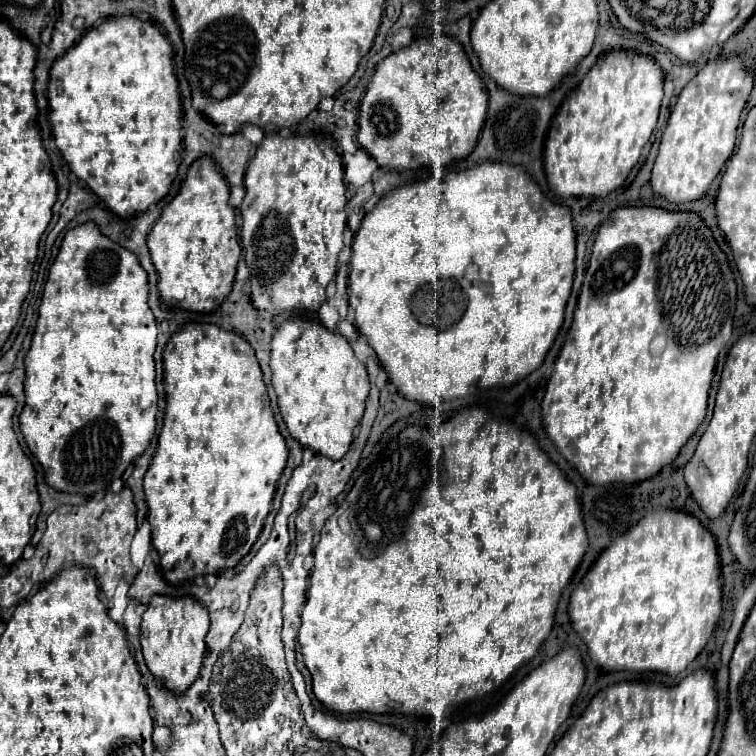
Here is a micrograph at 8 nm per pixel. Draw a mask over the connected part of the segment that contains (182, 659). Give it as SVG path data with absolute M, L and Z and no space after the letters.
M155 595L143 613L141 625L141 649L147 669L165 689L181 695L199 677L199 669L205 657L205 635L209 631L207 609L191 597L171 599Z

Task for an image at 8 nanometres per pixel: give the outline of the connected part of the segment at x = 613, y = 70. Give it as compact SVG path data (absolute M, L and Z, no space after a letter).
M609 51L601 61L597 61L589 69L589 73L583 77L583 81L573 89L573 93L563 101L557 115L552 119L547 134L547 143L545 143L545 175L547 175L547 183L549 183L551 191L561 195L561 197L593 197L593 199L597 199L597 197L605 197L613 189L617 189L627 179L633 165L639 161L641 149L645 147L645 143L649 141L649 137L651 137L651 133L655 129L661 99L663 99L663 71L659 69L659 65L653 59L649 59L649 57L641 55L641 53L635 53L635 51Z

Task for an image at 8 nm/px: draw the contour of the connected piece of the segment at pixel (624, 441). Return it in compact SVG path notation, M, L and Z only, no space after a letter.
M619 207L601 225L593 245L589 267L585 271L573 325L569 329L567 341L563 343L561 355L553 367L553 373L541 403L543 427L549 439L555 443L557 451L579 471L579 475L589 485L647 481L649 477L655 477L665 465L669 465L679 455L683 445L689 441L689 437L697 431L697 427L705 419L717 355L731 337L735 299L737 299L737 287L735 287L735 277L729 267L729 261L725 253L719 249L719 245L715 243L709 227L705 225L705 221L701 221L697 213L685 213L685 211L673 213L673 211L655 209L655 207Z

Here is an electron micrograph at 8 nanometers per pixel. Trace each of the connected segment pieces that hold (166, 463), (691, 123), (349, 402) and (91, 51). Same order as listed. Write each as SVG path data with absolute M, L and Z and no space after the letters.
M207 323L185 325L185 329L181 329L179 333L175 333L169 339L169 343L163 351L163 367L165 367L163 381L165 381L165 403L167 405L165 405L165 415L163 415L163 427L161 427L159 441L157 441L157 451L155 451L155 457L145 473L145 501L149 507L147 521L151 525L151 541L159 553L159 565L161 565L163 577L171 585L179 585L179 583L195 579L195 577L233 569L249 553L255 539L259 537L259 531L263 527L263 519L269 513L269 501L273 499L275 489L277 489L277 481L281 477L281 471L285 469L287 445L277 429L277 423L273 419L271 409L269 409L267 387L263 383L263 375L261 375L259 363L255 359L255 353L239 333L223 331L221 327L207 325Z
M717 57L709 61L679 93L667 129L663 131L659 155L651 173L653 191L669 203L697 201L735 149L739 115L753 89L753 75L745 71L741 57Z
M291 317L273 335L271 371L279 413L291 437L303 447L339 461L353 443L353 431L369 395L367 369L353 355L347 339L309 317Z
M125 15L125 17L111 17L105 19L99 27L89 29L81 41L77 45L71 47L71 51L65 51L61 57L55 59L55 63L51 65L51 79L49 79L49 87L47 87L47 101L51 107L51 131L53 131L53 139L55 145L59 149L59 153L63 155L67 167L71 169L71 173L77 175L77 179L81 179L103 203L105 207L119 215L121 219L133 217L137 213L143 213L149 209L149 205L157 203L159 199L163 199L169 189L171 183L177 175L177 167L181 163L181 99L179 99L179 89L177 89L177 77L173 73L173 49L171 43L167 41L167 37L159 31L159 27L151 21L141 21L133 15Z

